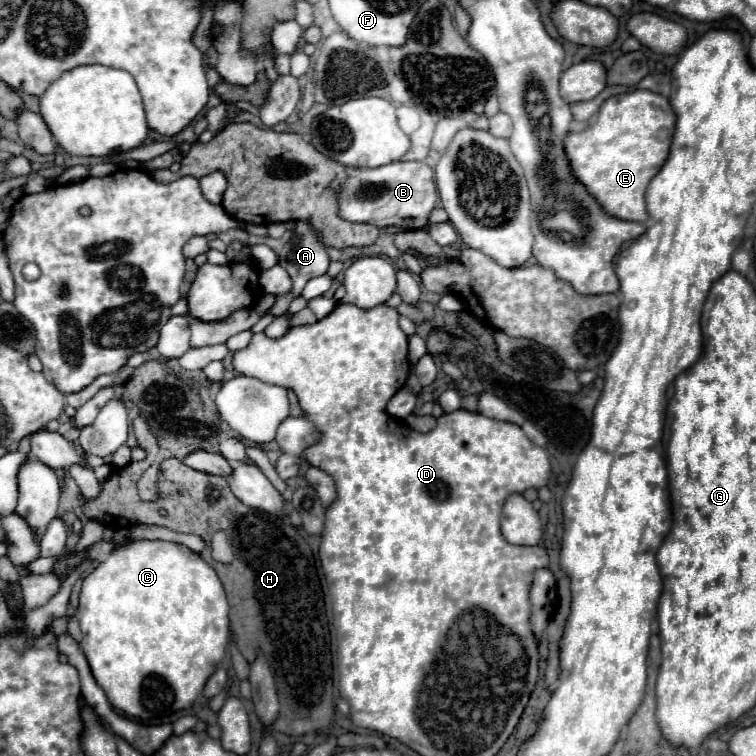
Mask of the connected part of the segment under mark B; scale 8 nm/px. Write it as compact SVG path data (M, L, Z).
M396 161L378 169L364 169L356 171L350 175L344 185L342 185L342 195L340 195L340 217L348 221L364 221L372 223L376 227L406 227L412 225L416 229L422 229L428 223L430 211L436 207L436 185L434 185L434 169L428 163L422 161Z

